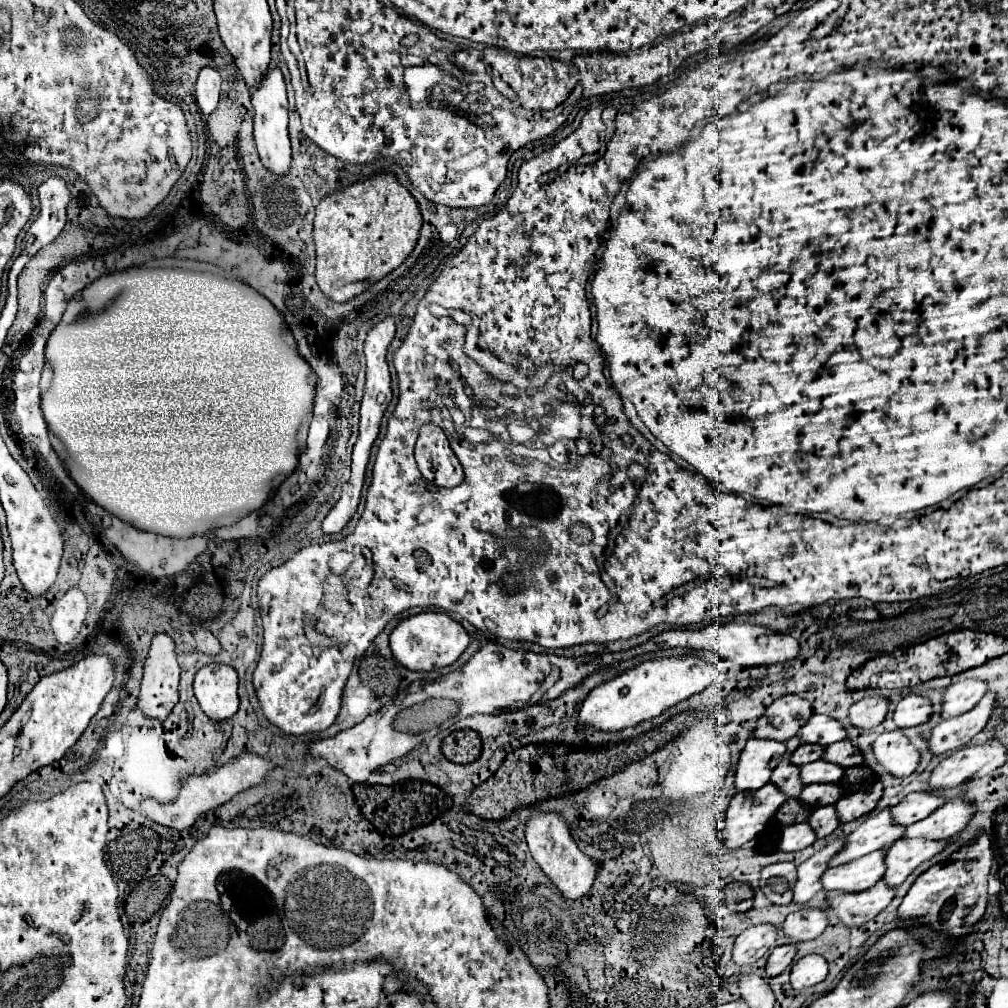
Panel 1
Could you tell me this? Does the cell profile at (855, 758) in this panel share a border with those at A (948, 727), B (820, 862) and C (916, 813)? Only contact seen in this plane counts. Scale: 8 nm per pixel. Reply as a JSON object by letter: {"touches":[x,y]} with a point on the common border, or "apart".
{"A":"apart","B":"apart","C":"apart"}

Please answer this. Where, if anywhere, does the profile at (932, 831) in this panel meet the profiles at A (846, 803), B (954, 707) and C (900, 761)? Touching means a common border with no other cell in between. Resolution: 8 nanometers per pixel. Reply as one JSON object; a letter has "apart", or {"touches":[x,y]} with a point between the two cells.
{"A":"apart","B":"apart","C":"apart"}

